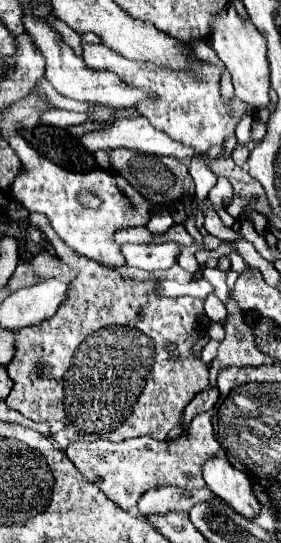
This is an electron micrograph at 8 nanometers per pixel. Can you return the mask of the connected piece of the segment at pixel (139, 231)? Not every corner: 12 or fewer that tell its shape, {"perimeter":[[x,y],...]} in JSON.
{"perimeter":[[145,226],[125,228],[113,234],[117,244],[149,242],[151,232]]}

